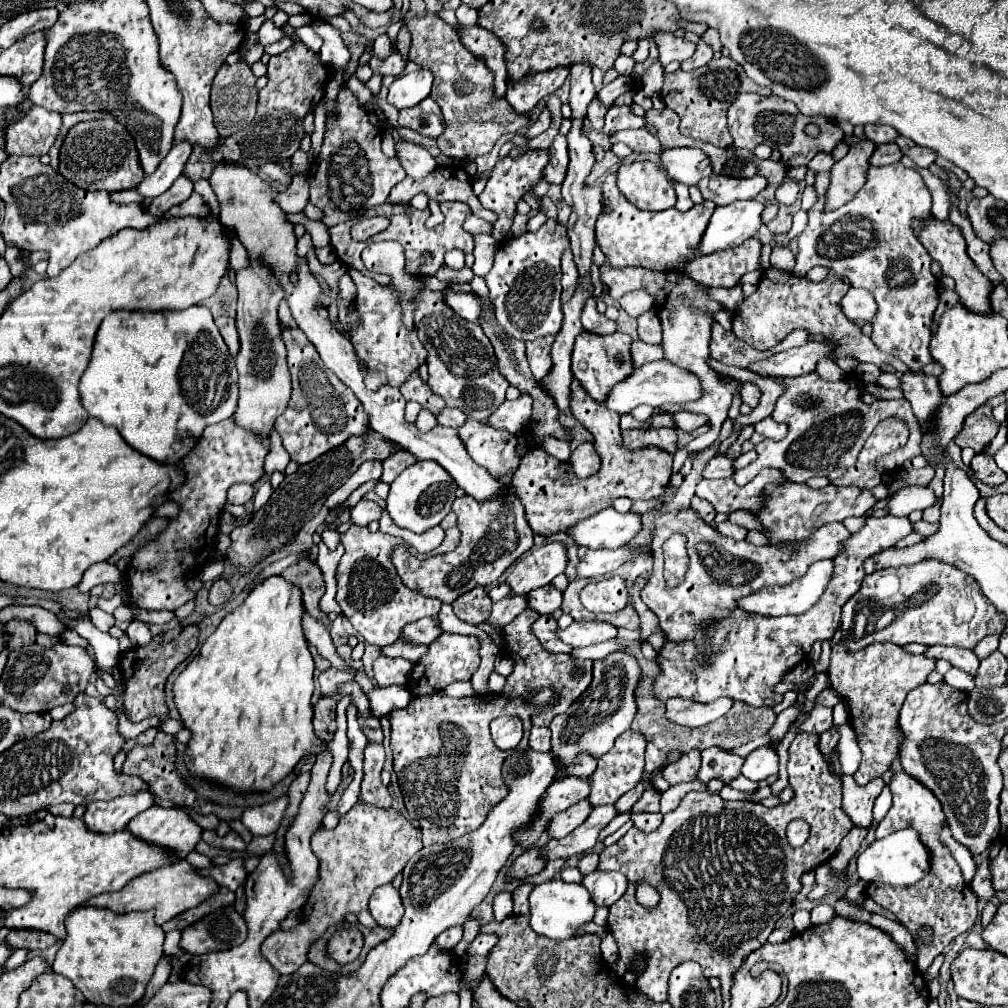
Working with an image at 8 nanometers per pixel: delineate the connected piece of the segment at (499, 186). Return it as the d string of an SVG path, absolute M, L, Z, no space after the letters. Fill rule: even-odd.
M527 151L521 159L509 159L509 157L505 157L505 159L501 159L501 161L495 165L495 169L493 169L493 173L491 173L491 179L487 181L487 187L485 187L485 191L481 193L479 201L481 201L481 205L483 205L485 209L497 213L497 221L493 223L493 231L491 231L491 235L493 235L497 241L505 241L505 239L511 237L513 217L517 215L517 213L515 213L515 205L517 205L517 201L519 201L527 191L531 191L531 187L533 187L535 181L541 181L541 171L543 171L545 163L547 163L547 151Z

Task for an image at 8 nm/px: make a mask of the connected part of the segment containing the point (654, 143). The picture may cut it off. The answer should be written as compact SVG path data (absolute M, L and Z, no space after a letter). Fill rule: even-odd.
M645 129L623 130L621 133L615 133L611 143L627 143L635 153L663 153L661 143L657 141L657 137L649 135L649 131Z

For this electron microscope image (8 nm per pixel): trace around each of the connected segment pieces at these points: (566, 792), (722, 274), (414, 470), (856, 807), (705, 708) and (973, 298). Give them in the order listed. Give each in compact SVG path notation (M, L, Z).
M568 776L564 779L557 780L557 783L553 783L553 787L549 787L549 791L545 793L545 799L541 801L541 809L539 809L539 815L537 815L537 821L531 823L531 829L525 829L525 831L519 831L515 835L517 843L521 847L529 847L533 845L539 835L545 831L549 819L559 813L559 811L565 811L569 809L571 805L579 803L581 799L589 797L589 791L591 791L591 783L589 783L589 777L581 779L575 776Z
M751 237L737 247L719 251L717 255L705 255L689 261L685 265L685 273L703 285L731 289L739 285L745 273L759 269L759 255L761 243Z
M417 461L415 465L407 467L393 483L387 497L387 511L395 525L409 529L413 533L423 533L443 521L443 517L451 511L451 503L455 499L457 485L449 479L449 473L431 461Z
M843 775L843 813L855 827L869 827L873 821L873 803L885 787L883 779L873 779L869 787L861 787L853 777Z
M723 697L713 703L693 703L689 699L669 699L669 703L665 703L665 719L681 727L695 729L695 727L703 727L723 717L731 705L733 701L723 699Z
M931 217L929 221L925 221L923 227L919 227L919 223L917 223L917 235L919 235L919 241L925 245L925 249L929 251L929 255L935 261L939 261L939 265L943 269L943 275L949 275L949 277L955 279L955 291L959 295L959 303L969 307L969 311L975 311L975 313L981 313L981 315L993 313L993 309L989 305L989 295L991 295L995 285L969 259L967 249L965 249L965 239L963 239L959 227L955 227L949 221L941 223L939 219Z

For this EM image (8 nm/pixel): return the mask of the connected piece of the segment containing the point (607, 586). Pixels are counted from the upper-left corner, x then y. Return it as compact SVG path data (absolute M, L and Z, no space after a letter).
M621 577L591 581L581 591L581 603L591 613L617 613L627 607L625 581Z

